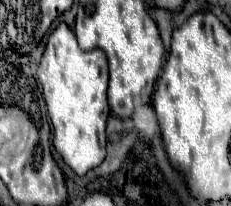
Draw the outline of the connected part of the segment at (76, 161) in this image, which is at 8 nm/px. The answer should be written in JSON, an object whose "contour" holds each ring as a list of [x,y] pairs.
{"contour":[[[60,23],[48,37],[46,51],[38,65],[38,81],[42,83],[42,95],[48,105],[48,115],[54,129],[54,147],[62,155],[62,159],[78,173],[84,175],[86,171],[94,169],[104,161],[106,155],[106,121],[110,117],[110,103],[108,103],[108,59],[102,49],[82,51],[76,43],[74,31]]]}

